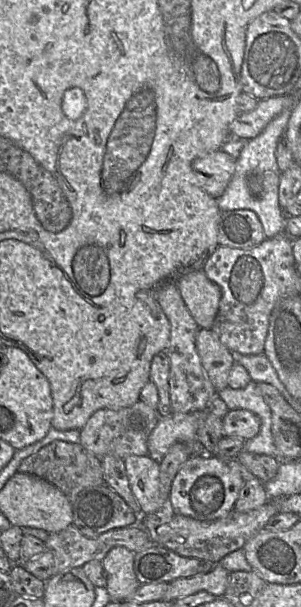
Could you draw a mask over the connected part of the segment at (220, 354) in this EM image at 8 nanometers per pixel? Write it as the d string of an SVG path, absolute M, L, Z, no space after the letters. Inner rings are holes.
M205 328L198 330L196 348L202 367L215 391L219 392L229 386L229 373L236 362L231 351L219 341L211 329Z

